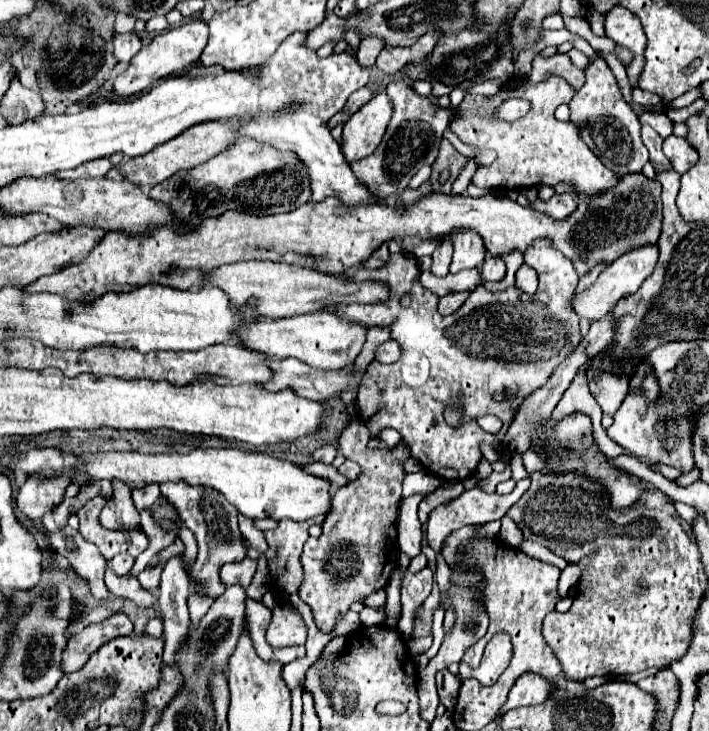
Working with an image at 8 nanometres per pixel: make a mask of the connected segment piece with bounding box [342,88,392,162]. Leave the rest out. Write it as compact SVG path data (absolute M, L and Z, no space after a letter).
M378 90L378 94L372 96L364 108L360 108L356 114L350 116L350 120L344 124L344 144L342 152L348 162L364 158L374 152L374 148L380 144L388 120L392 118L392 100L388 100L386 90Z

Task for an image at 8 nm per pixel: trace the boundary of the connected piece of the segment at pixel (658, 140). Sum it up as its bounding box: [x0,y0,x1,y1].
[642,124,672,168]

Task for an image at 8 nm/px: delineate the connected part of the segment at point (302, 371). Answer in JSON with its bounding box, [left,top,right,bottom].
[264,358,354,402]

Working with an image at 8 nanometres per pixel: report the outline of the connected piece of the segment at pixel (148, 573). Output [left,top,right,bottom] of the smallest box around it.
[138,564,162,592]

